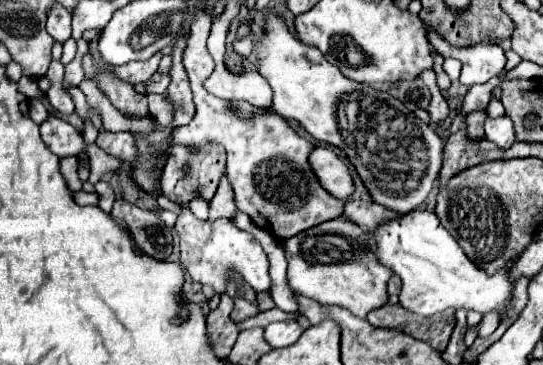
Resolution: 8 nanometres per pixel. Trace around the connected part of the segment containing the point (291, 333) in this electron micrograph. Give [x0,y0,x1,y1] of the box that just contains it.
[264,320,304,348]

